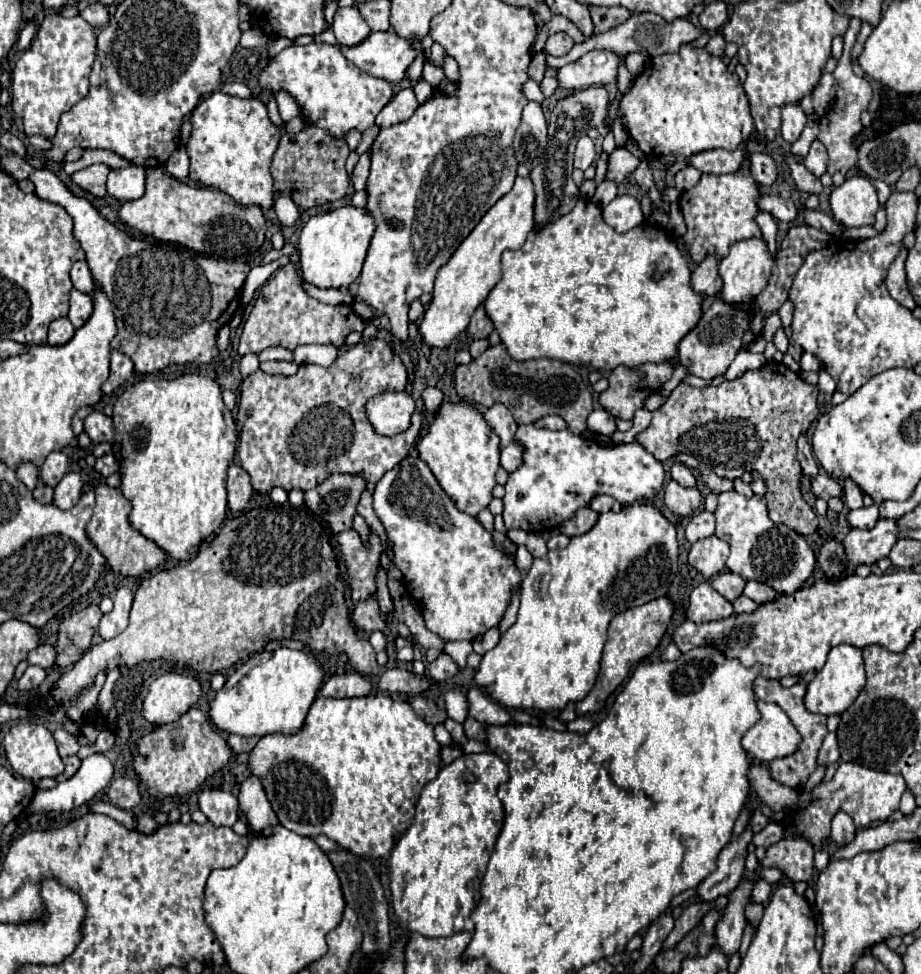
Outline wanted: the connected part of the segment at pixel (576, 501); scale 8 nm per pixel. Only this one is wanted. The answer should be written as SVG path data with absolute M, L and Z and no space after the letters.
M520 425L518 431L516 431L516 441L520 441L524 445L524 463L508 477L504 489L506 489L506 495L504 495L504 523L506 523L506 529L524 529L524 531L548 531L548 529L554 529L558 527L560 523L572 519L572 515L580 509L580 507L586 507L592 497L596 495L602 495L602 493L608 493L612 495L616 501L620 501L622 505L630 505L634 501L640 501L640 499L650 499L654 495L658 495L658 491L664 487L664 479L666 479L666 473L664 473L664 467L662 463L652 455L648 453L644 447L640 447L640 443L632 443L632 445L612 445L612 447L604 447L600 445L598 441L590 441L586 437L580 437L580 435L574 435L570 429L562 429L562 431L550 431L550 429L536 429L534 425Z

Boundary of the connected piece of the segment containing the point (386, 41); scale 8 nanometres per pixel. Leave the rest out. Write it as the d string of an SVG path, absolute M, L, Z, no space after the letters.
M392 29L384 33L370 33L368 39L356 47L338 45L342 55L360 67L364 73L392 83L392 79L404 79L408 65L416 57L414 47L398 37Z

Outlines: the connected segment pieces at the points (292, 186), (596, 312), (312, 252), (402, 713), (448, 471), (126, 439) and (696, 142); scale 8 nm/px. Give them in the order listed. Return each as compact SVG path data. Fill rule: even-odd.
M306 127L300 133L286 133L280 139L280 145L274 153L272 161L272 177L274 177L274 189L276 197L280 193L286 193L292 197L292 201L304 209L310 207L322 207L328 203L334 203L342 199L348 191L350 177L346 175L344 163L350 149L344 139L330 137L320 127Z
M580 199L576 207L568 213L562 215L556 221L550 221L542 225L540 229L532 229L528 233L526 243L518 251L504 251L502 255L502 279L496 283L496 287L490 291L490 295L484 301L484 311L492 319L494 329L500 335L500 341L506 345L506 351L512 359L516 361L528 361L528 359L560 359L564 363L574 363L574 365L588 365L594 369L602 371L612 371L618 365L626 367L636 367L640 363L660 363L668 361L676 355L680 339L696 327L700 315L702 315L702 295L698 295L692 285L690 285L690 269L686 263L684 253L680 247L666 235L666 231L654 229L650 225L638 225L630 229L628 233L616 233L608 223L602 219L602 211L596 203L590 199Z
M354 205L336 207L328 213L310 217L302 227L298 241L302 279L320 289L348 287L358 279L362 271L372 235L374 235L374 219L366 213L366 209L358 209Z
M374 693L364 695L364 697L352 697L352 699L316 697L308 715L306 715L304 727L298 733L292 733L292 735L274 733L274 735L266 735L258 741L258 745L250 753L250 769L254 775L258 775L262 779L264 791L272 803L272 809L278 815L278 821L284 827L288 827L290 831L296 831L298 835L308 835L308 837L326 835L328 839L336 841L340 847L344 847L356 855L372 857L372 859L390 859L390 851L392 851L396 839L412 825L420 791L440 771L440 743L434 739L432 723L428 723L424 717L416 715L416 711L412 709L412 705L408 701L398 701L398 699L392 699L390 695L374 695Z
M444 401L436 411L428 433L418 443L420 457L428 463L436 475L440 487L456 503L456 507L472 517L486 509L492 501L492 489L496 485L496 471L500 465L500 439L488 427L484 415L466 401Z
M182 375L178 379L144 379L130 385L112 409L114 441L112 453L120 465L120 491L130 501L130 525L156 543L170 561L186 561L203 544L212 541L226 519L226 469L236 453L238 431L232 413L222 401L216 381L204 375Z
M682 45L678 53L660 55L634 81L630 93L622 97L624 127L648 157L694 155L708 149L734 151L750 133L754 121L738 75L728 73L726 65L706 53Z

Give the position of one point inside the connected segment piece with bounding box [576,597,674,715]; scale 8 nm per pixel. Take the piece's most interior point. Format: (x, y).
(634, 634)

